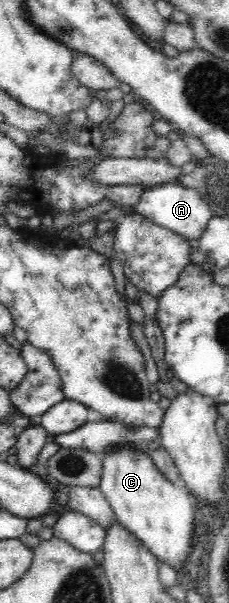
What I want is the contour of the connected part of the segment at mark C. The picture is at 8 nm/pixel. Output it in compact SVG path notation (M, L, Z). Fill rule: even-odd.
M112 449L111 453L103 456L100 491L115 513L117 523L135 534L157 561L171 566L176 572L185 567L193 551L192 536L196 530L195 500L187 489L176 487L168 481L148 455L138 453L134 449Z

